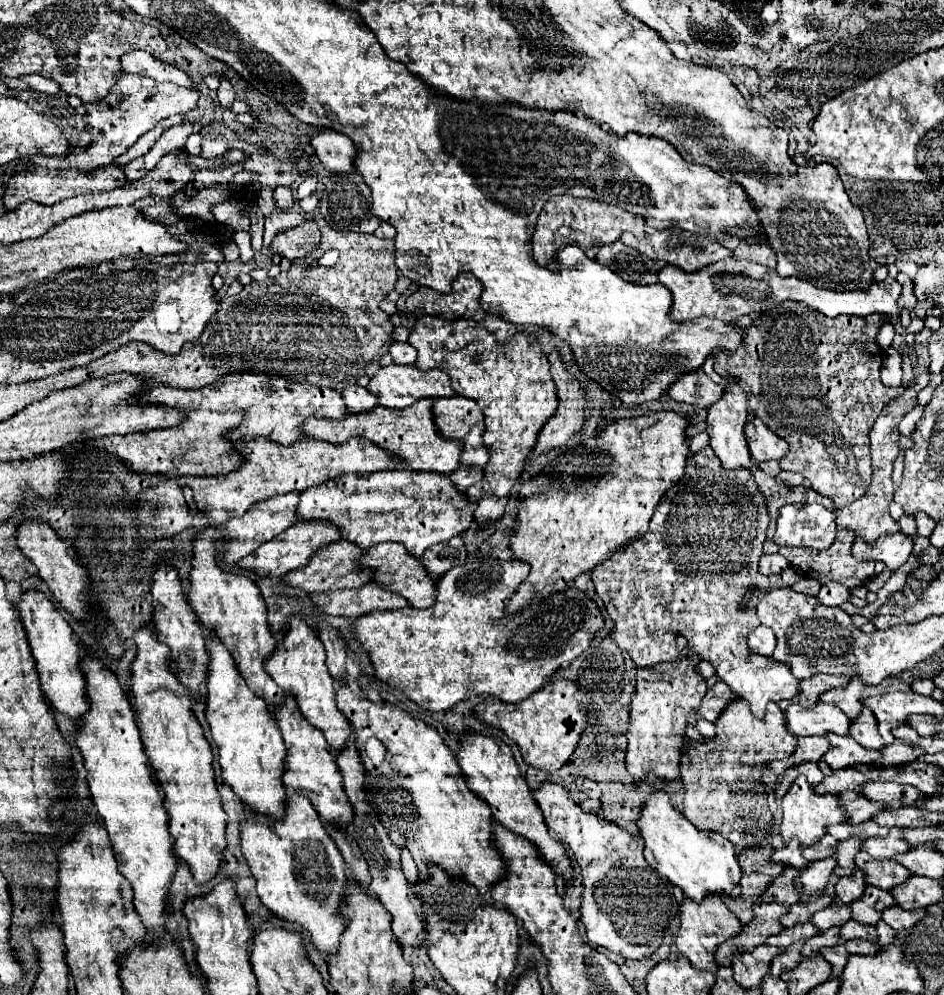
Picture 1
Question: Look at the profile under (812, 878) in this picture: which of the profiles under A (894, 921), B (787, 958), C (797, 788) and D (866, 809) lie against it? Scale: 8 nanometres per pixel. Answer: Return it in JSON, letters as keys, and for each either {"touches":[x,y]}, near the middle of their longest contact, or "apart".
{"A":"apart","B":"apart","C":"apart","D":"apart"}

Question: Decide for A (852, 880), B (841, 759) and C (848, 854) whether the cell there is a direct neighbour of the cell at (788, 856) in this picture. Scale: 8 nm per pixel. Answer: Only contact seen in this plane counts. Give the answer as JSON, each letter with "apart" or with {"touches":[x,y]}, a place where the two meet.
{"A":"apart","B":"apart","C":"apart"}

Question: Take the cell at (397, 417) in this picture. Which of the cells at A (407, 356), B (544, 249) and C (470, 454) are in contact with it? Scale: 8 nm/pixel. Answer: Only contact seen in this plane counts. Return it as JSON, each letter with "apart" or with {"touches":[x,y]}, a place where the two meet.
{"A":"apart","B":"apart","C":{"touches":[444,436]}}

